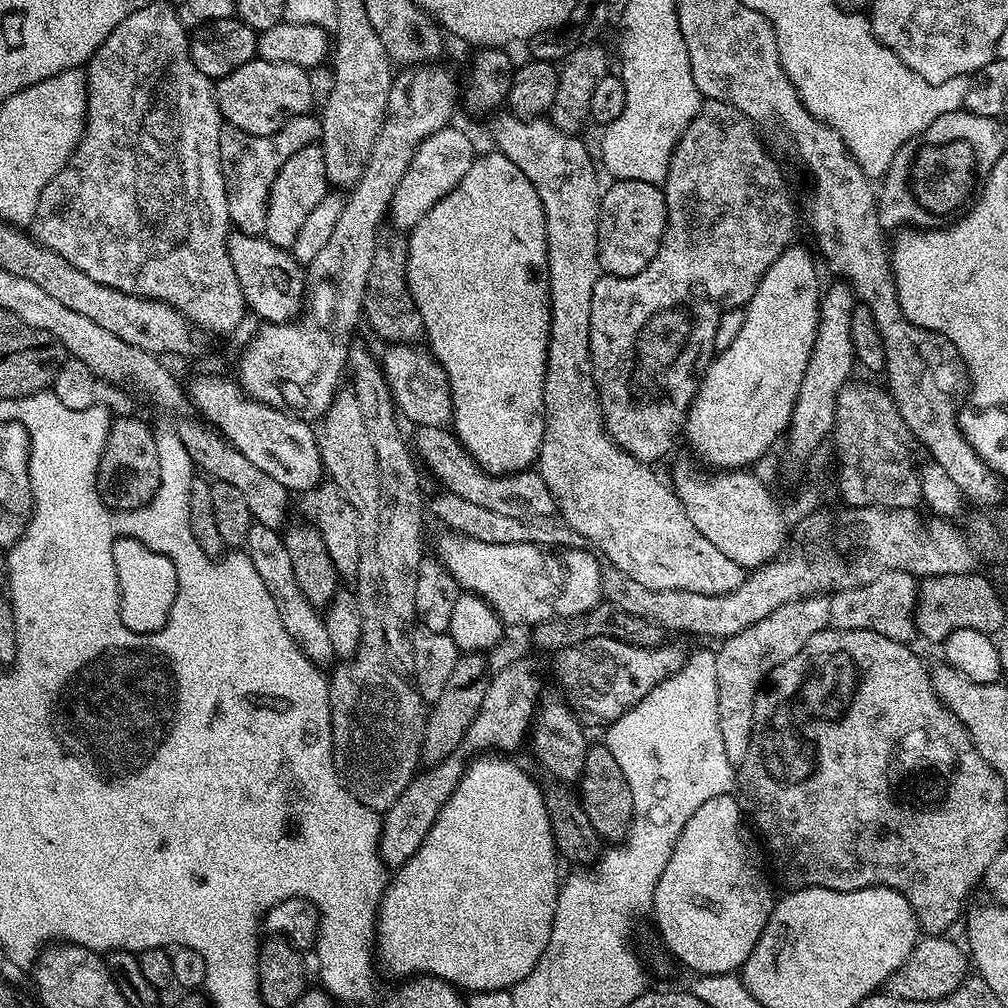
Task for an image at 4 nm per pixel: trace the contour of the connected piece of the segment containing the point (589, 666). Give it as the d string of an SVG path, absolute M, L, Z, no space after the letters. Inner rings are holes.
M589 636L581 644L561 647L556 654L559 691L573 712L588 726L616 723L622 714L642 702L654 686L673 676L686 659L686 652L671 642L659 644L657 648L639 648L613 636Z

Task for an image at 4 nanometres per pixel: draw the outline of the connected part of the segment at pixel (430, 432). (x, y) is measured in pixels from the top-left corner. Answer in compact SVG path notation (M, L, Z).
M419 426L416 432L411 433L410 444L414 449L419 461L428 466L429 470L445 484L447 491L458 498L466 498L466 502L474 502L478 506L483 506L486 510L494 510L497 514L506 514L513 518L538 518L539 516L551 516L557 511L556 500L550 494L546 482L541 478L539 471L525 470L514 472L510 476L494 476L485 470L479 462L462 446L462 442L456 437L455 431L447 427Z

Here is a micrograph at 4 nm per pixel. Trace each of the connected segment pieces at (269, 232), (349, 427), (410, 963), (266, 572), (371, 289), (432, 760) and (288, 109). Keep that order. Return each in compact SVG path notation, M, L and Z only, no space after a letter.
M319 143L302 146L302 150L298 150L298 154L294 154L286 161L286 166L278 170L278 178L274 178L266 210L264 239L279 248L291 249L298 230L302 230L302 222L306 222L310 210L314 210L314 206L318 206L318 202L322 202L322 198L329 191L330 185L324 169L324 154Z
M344 386L337 391L332 405L324 411L320 426L320 460L324 463L324 471L331 483L337 484L342 494L354 505L364 506L367 500L379 501L378 458L374 458L374 445L370 443L370 434L366 431L362 410L358 407L358 398L354 398L351 387Z
M480 754L475 757L473 764L465 767L464 773L456 783L456 788L450 794L446 806L438 814L438 818L430 826L422 846L414 850L414 854L402 867L395 869L394 875L387 881L384 896L380 899L380 909L376 911L375 959L379 967L393 972L400 978L412 978L417 974L430 970L431 975L439 980L447 980L449 984L465 993L511 990L521 984L538 966L546 946L550 942L550 930L554 926L554 910L556 899L560 893L562 876L556 873L558 853L554 834L550 826L550 818L546 814L546 802L540 792L540 784L532 781L512 758L500 754Z
M253 522L242 548L248 553L248 560L254 562L258 578L266 582L266 590L270 590L270 598L274 598L274 606L278 606L278 618L282 618L286 634L290 634L292 641L298 645L306 658L310 658L310 662L321 666L331 665L337 657L334 654L334 646L330 646L330 634L326 634L324 617L321 609L315 608L306 598L306 594L302 594L298 578L294 578L290 553L286 551L283 535L275 528Z
M388 226L376 233L374 258L370 262L370 274L366 278L362 316L366 324L369 324L384 342L416 344L419 336L421 339L426 332L422 314L410 294L410 286L406 278L407 261L408 237L403 231Z
M463 653L455 663L454 671L450 674L450 679L446 682L441 697L430 706L427 726L424 727L424 742L421 752L421 759L427 765L434 765L453 755L463 743L464 734L469 728L470 722L477 716L487 688L484 683L487 677L484 659L486 658L481 653Z
M259 58L238 66L230 74L226 74L221 80L215 81L216 105L220 108L221 117L231 127L242 130L246 134L274 134L282 128L286 122L290 122L296 116L302 116L313 111L312 108L312 80L309 69L299 68L290 62L266 62Z

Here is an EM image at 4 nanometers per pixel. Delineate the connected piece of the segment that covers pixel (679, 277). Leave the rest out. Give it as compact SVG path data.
M705 99L700 105L698 114L692 119L679 144L676 145L672 162L668 167L668 178L662 185L664 200L668 203L668 221L658 254L648 263L646 270L633 276L604 274L594 286L594 298L590 306L590 350L592 373L596 379L600 409L604 415L604 431L612 437L619 448L639 460L656 462L652 460L662 459L675 446L676 439L681 439L692 400L700 388L700 378L712 363L714 353L717 351L714 346L714 334L718 334L720 315L729 308L744 308L754 290L758 290L758 282L762 282L766 270L770 270L772 263L795 241L792 239L796 236L796 208L792 205L792 196L788 193L784 172L776 165L775 158L764 149L759 134L761 135L757 125L752 123L749 116L742 114L742 110L726 102Z

